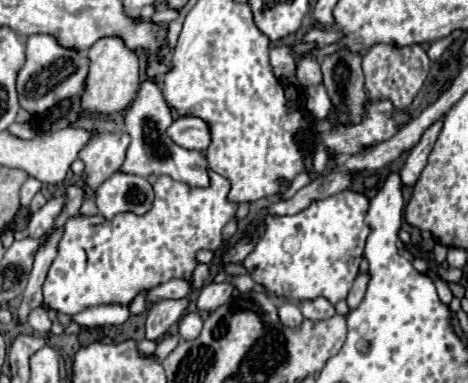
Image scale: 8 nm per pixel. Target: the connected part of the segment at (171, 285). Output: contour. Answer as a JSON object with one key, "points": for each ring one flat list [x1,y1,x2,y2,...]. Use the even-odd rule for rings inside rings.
{"points":[[170,280,166,284,160,284,148,292,148,304,156,304,160,300,178,300,188,298,192,294,192,282,190,280]]}

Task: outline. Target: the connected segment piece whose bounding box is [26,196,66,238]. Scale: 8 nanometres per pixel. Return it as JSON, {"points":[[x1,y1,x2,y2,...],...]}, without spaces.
{"points":[[58,196,48,200,38,212,32,214,26,234,32,238,40,238,42,234,46,234,46,230,50,230,54,226,54,220,62,214,62,208,66,206,66,196]]}

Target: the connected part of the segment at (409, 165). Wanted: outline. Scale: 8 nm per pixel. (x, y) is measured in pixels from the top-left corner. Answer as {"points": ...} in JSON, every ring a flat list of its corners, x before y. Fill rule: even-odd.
{"points":[[442,120,434,122,434,124,424,132,422,140,418,142,418,146,414,146,414,148,410,150,404,166,402,166,400,172,398,172,398,174,400,174,400,180,402,180,402,186,412,186,412,184,418,180,422,168,426,166,428,154,432,152,434,142,436,142,436,138,438,138,438,134,440,134,440,128,442,128]]}

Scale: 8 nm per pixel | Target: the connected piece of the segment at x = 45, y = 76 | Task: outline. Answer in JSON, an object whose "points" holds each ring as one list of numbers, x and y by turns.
{"points":[[34,34,26,38,26,64,18,72,20,106,30,114,44,114,64,98,72,98,84,90,88,76,88,56,74,48,64,48,50,34]]}

